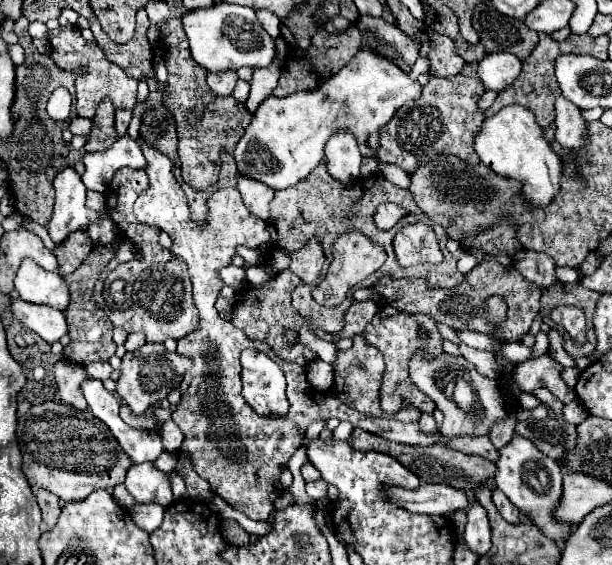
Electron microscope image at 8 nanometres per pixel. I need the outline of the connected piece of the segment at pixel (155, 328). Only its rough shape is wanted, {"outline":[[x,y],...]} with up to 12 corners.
{"outline":[[186,264],[144,270],[114,326],[146,342],[180,340],[198,328]]}

